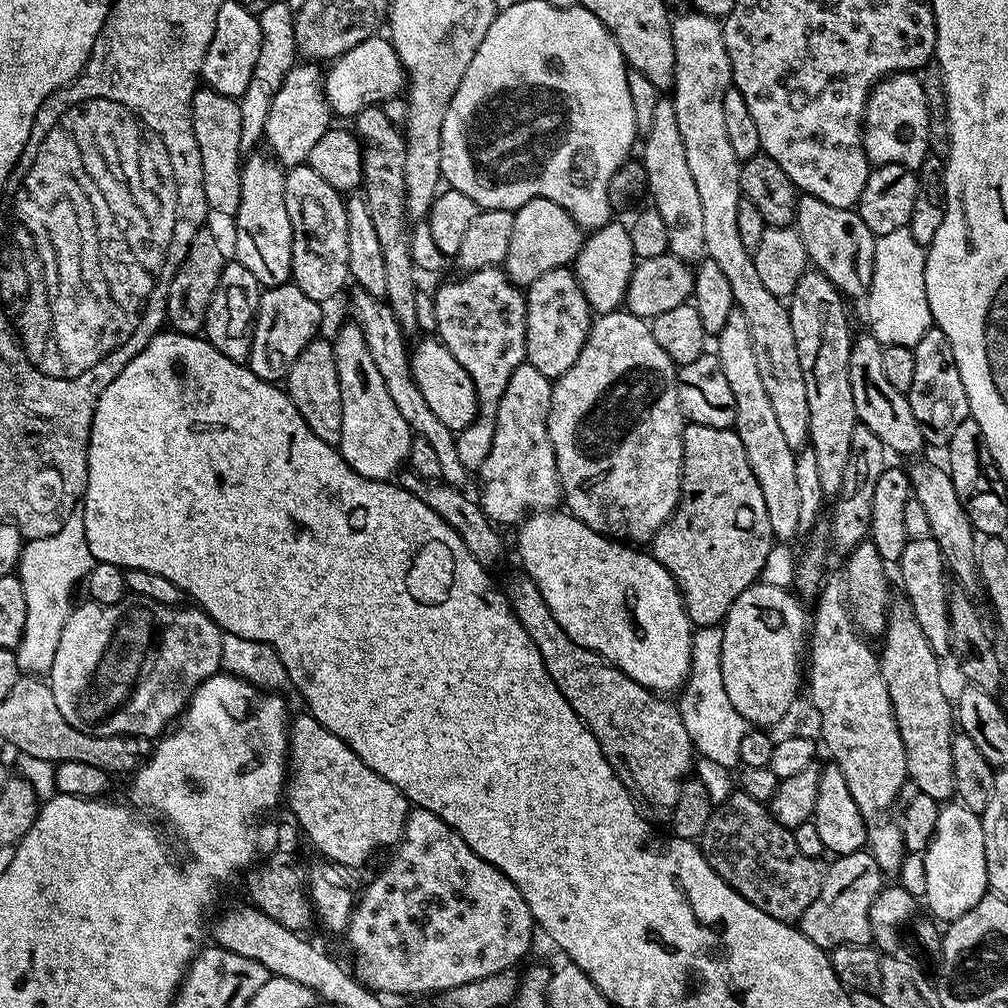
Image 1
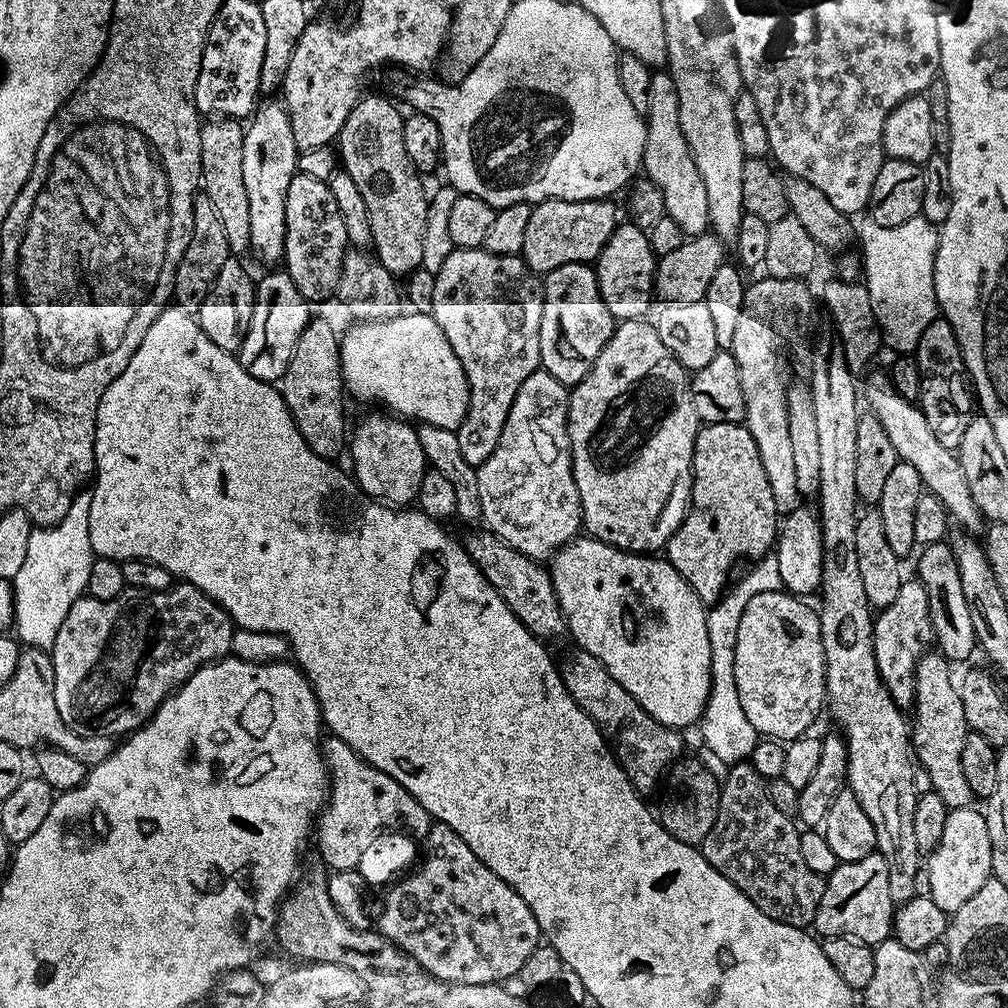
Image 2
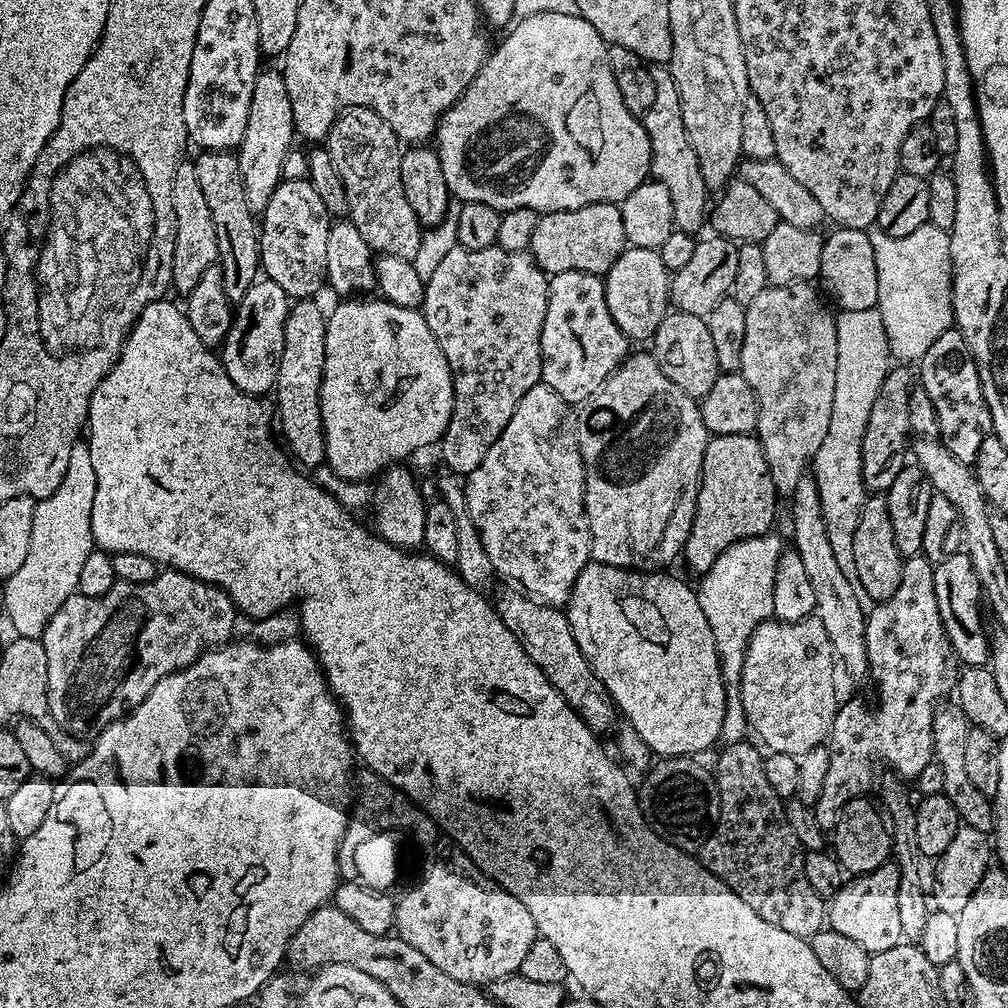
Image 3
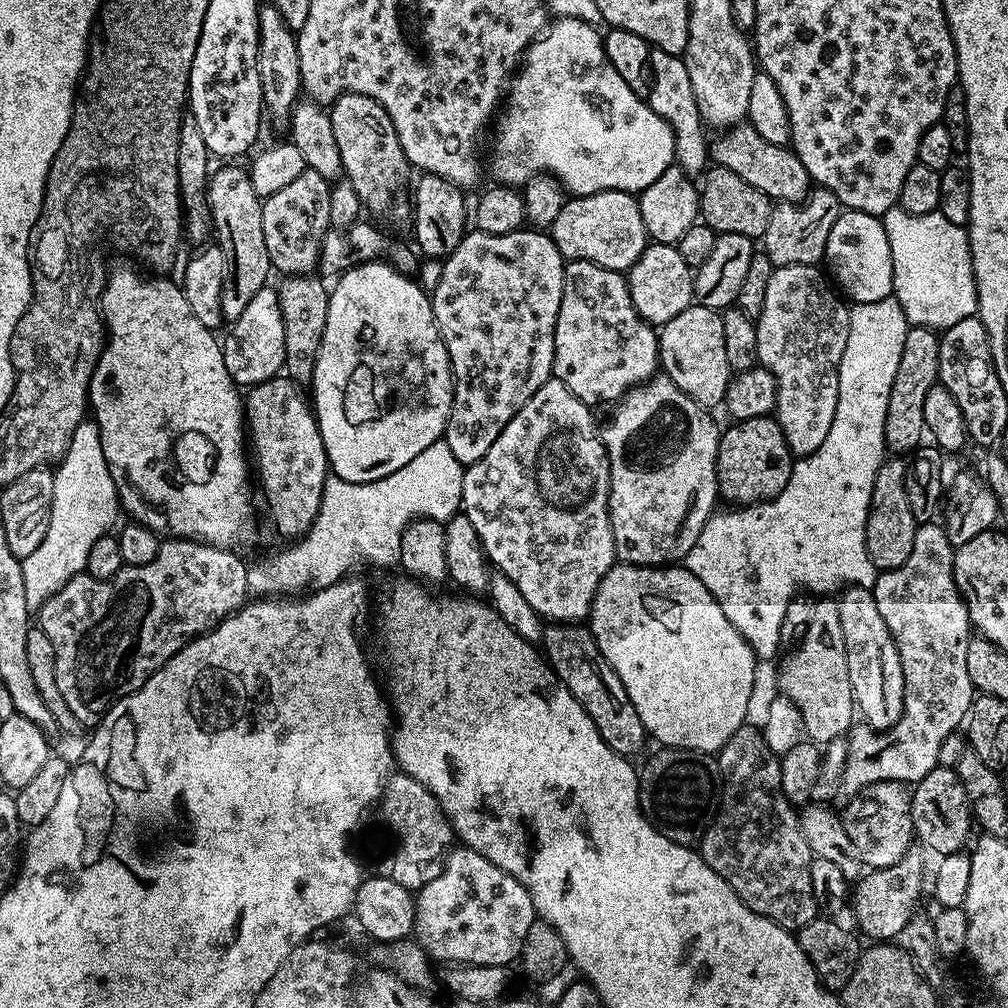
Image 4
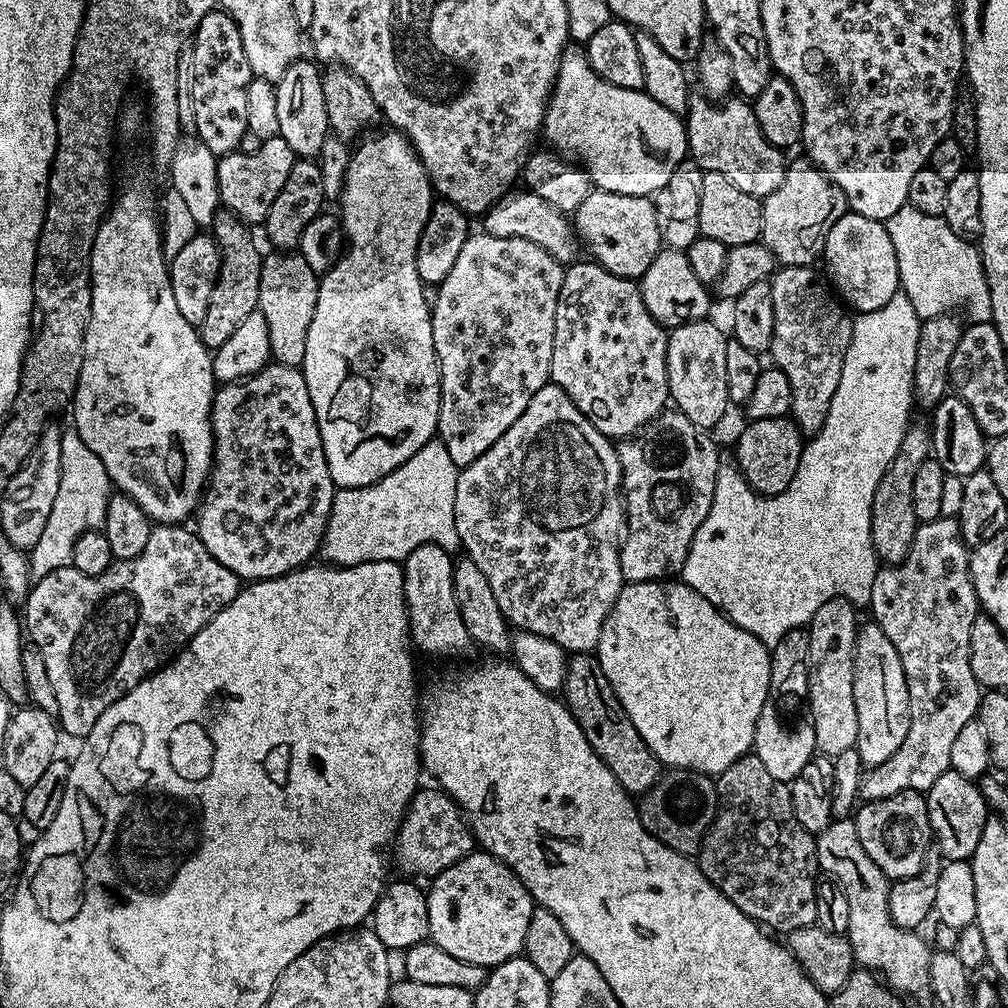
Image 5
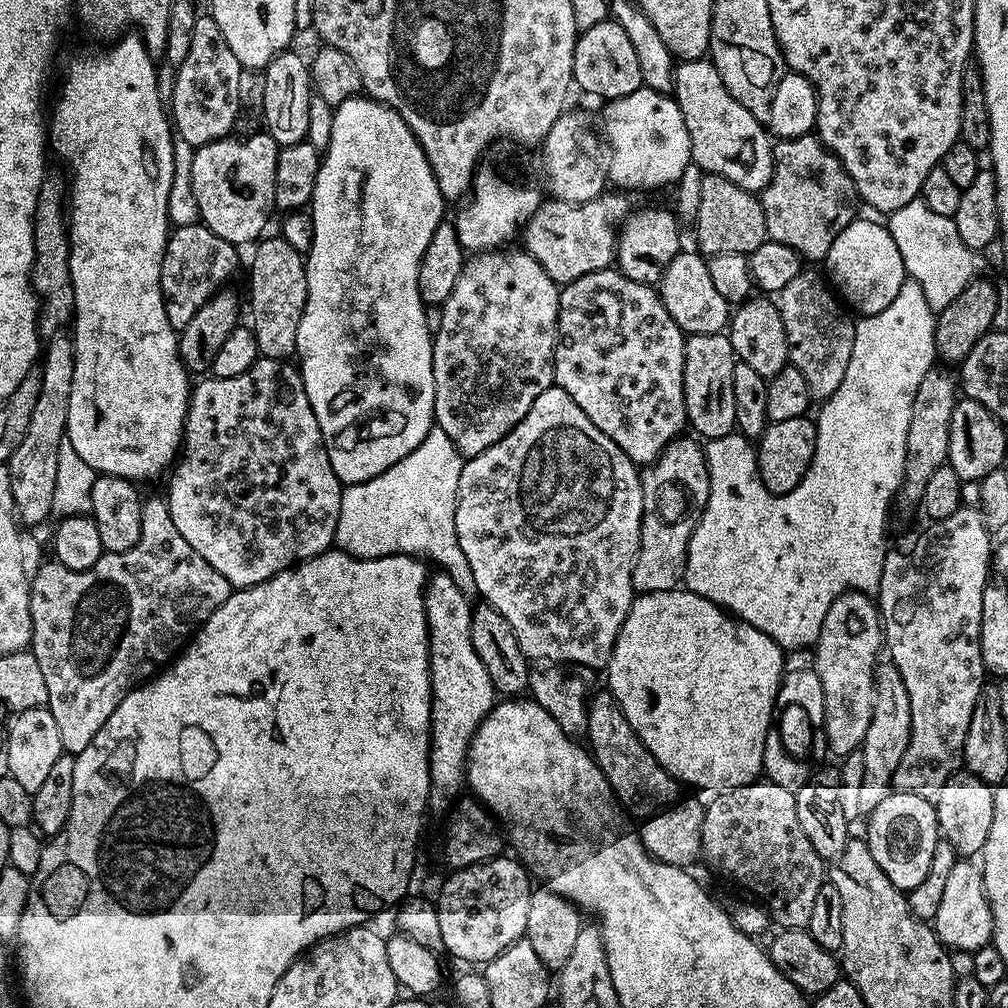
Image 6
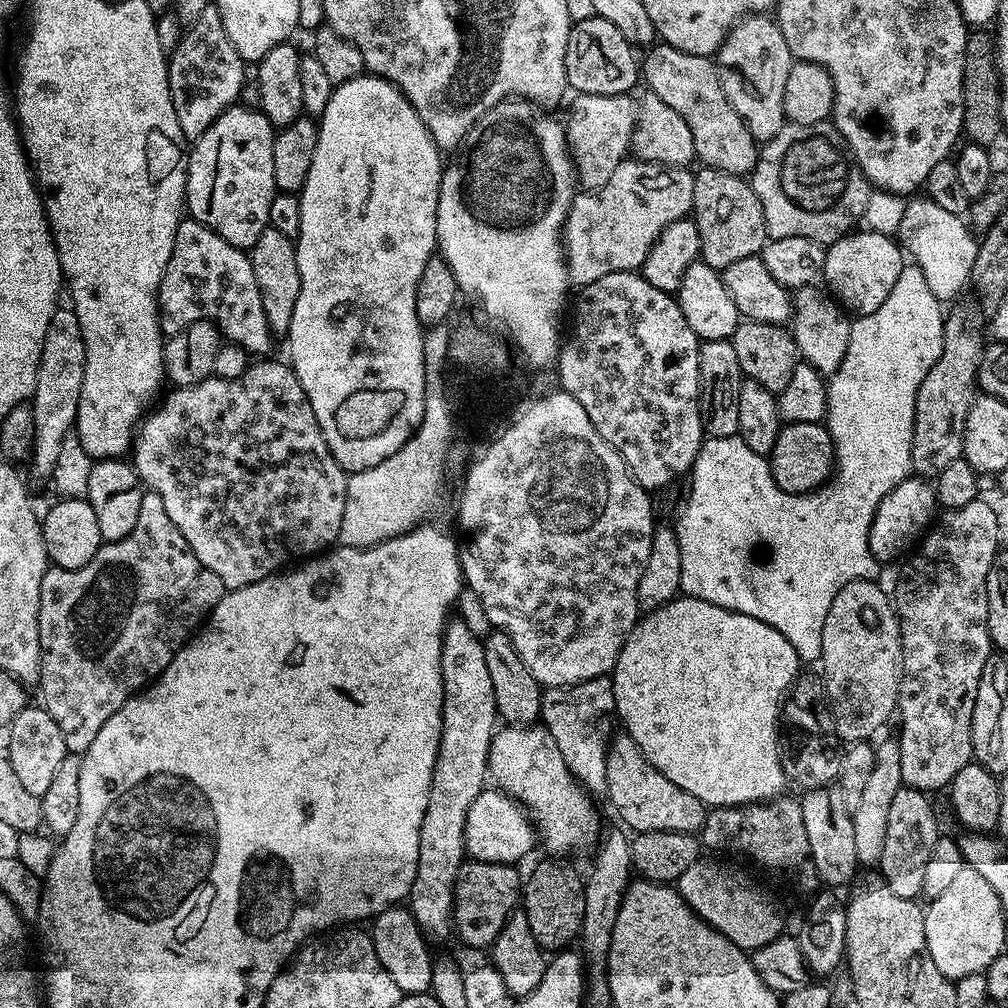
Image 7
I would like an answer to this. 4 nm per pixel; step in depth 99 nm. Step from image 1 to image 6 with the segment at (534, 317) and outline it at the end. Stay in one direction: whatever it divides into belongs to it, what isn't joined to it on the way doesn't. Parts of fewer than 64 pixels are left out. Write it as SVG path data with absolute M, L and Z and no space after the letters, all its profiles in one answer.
M619 270L591 272L574 282L563 285L560 290L560 313L556 323L556 361L554 362L554 384L561 388L574 402L578 402L578 410L623 450L638 466L647 465L663 452L670 440L675 440L685 431L688 415L684 409L684 341L686 334L676 325L674 318L666 314L666 306L662 306L660 293L655 287L639 284L626 278Z

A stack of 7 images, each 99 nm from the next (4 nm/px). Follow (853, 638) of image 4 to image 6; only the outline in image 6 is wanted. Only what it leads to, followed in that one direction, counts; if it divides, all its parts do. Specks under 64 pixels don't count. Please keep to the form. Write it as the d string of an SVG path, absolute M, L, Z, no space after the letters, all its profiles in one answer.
M879 663L874 670L872 716L867 726L866 738L860 748L863 754L863 778L858 790L856 809L861 815L871 815L879 802L888 796L894 770L898 768L905 748L909 745L911 729L909 695L901 675L892 663Z

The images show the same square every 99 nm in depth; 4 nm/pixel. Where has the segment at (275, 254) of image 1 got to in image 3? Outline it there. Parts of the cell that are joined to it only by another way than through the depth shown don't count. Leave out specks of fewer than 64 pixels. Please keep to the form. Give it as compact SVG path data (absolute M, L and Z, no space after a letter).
M265 67L256 75L254 98L250 102L248 129L238 149L246 198L253 213L263 213L274 190L284 179L284 163L289 152L293 151L292 140L294 141L295 131L290 94L286 88L284 73L279 67Z

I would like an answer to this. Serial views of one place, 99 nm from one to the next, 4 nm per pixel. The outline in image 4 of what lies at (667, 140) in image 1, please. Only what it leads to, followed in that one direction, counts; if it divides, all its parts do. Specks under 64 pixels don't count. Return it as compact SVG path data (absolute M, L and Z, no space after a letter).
M652 48L648 54L648 66L650 69L650 87L646 102L654 114L667 122L672 131L674 146L676 147L675 163L684 173L703 173L710 160L710 146L706 140L704 142L706 125L698 114L694 102L694 92L690 86L690 76L686 74L683 59L674 54L666 54L662 50Z

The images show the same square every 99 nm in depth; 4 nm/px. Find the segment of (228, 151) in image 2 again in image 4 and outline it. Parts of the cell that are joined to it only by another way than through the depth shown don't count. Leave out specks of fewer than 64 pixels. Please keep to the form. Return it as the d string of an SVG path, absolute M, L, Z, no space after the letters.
M220 168L208 178L208 214L214 240L224 251L226 275L222 282L220 306L225 321L231 322L242 315L250 298L269 283L268 272L273 271L266 254L265 235L262 234L262 200L252 186L247 171L240 168Z

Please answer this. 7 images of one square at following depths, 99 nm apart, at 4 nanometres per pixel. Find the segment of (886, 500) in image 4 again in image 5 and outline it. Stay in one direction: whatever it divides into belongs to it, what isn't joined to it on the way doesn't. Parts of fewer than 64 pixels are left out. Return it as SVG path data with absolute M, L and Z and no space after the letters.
M913 423L902 438L902 446L890 462L882 482L878 482L878 490L874 490L874 506L872 507L872 541L877 557L885 565L900 564L910 554L910 546L914 542L914 534L918 521L914 514L914 478L918 470L930 459L933 451L932 433L927 427Z

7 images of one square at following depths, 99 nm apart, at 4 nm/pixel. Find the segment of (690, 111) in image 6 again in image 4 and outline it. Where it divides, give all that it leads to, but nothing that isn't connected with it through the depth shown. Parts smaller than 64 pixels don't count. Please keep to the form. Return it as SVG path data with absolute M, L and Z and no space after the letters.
M747 122L733 124L731 128L721 131L717 136L720 137L716 141L712 140L710 144L710 160L715 167L725 168L734 174L738 174L738 178L742 178L742 182L754 186L754 190L758 190L763 196L767 196L773 202L801 204L802 201L808 199L810 191L808 172L802 166L795 152L779 144L766 142L756 133L752 124Z

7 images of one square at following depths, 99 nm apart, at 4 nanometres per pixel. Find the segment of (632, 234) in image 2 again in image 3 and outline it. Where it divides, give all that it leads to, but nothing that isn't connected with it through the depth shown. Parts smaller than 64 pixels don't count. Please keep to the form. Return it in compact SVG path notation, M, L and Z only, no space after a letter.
M625 247L603 281L610 314L624 335L633 341L655 337L658 326L670 311L670 270L662 262L659 251Z

